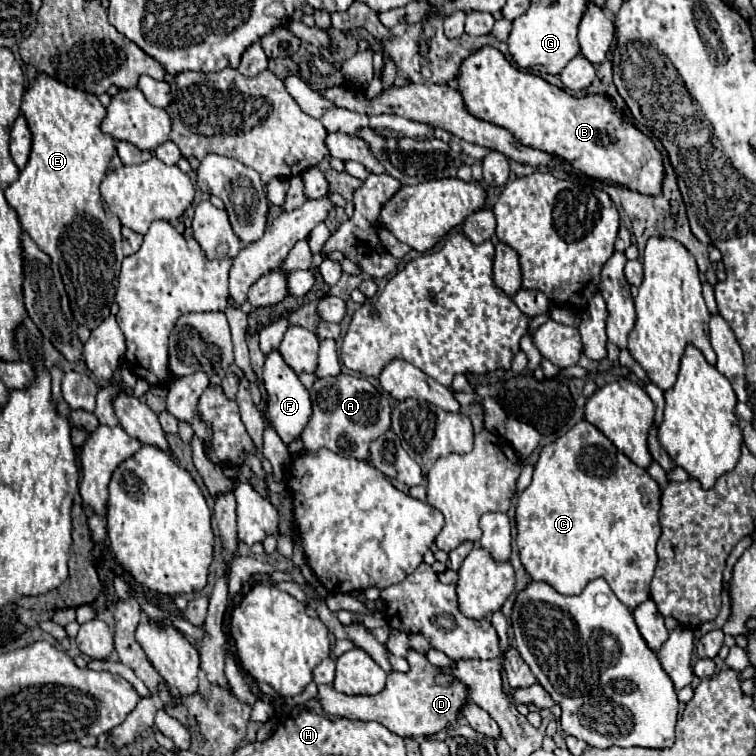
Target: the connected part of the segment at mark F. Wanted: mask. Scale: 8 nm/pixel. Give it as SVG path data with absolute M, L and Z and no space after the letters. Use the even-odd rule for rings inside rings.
M272 350L266 356L262 380L264 380L266 390L268 390L268 418L270 418L272 426L274 426L274 430L278 432L278 436L282 438L282 442L290 444L296 436L300 436L306 422L310 420L310 410L312 410L310 394L302 386L302 382L298 380L296 372L284 362L284 358L280 356L278 350Z

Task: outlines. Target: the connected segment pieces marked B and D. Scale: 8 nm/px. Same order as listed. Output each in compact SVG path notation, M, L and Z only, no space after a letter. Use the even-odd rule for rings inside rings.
M482 46L482 50L462 62L458 84L470 114L496 126L506 126L524 146L554 154L570 162L574 170L596 180L608 180L640 194L660 196L664 180L660 150L650 136L642 134L614 110L610 98L602 94L576 98L536 74L514 68L492 46Z
M410 650L406 660L410 670L406 674L390 672L386 688L374 696L348 696L336 692L332 686L318 686L318 700L322 702L322 708L334 716L376 720L402 738L426 738L450 728L462 716L462 708L470 700L466 684L462 684L450 672L430 664L428 658L416 650Z

